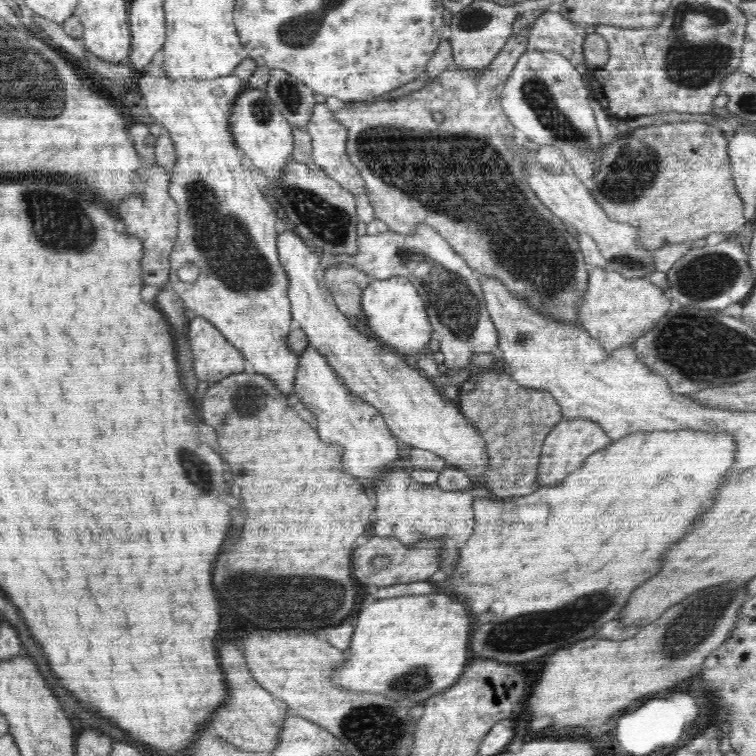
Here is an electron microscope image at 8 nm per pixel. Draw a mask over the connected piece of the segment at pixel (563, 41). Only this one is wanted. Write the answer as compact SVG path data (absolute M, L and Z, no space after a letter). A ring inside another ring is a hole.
M546 10L531 22L528 32L528 51L552 51L558 53L572 65L585 71L583 42L585 26L564 18L557 10Z

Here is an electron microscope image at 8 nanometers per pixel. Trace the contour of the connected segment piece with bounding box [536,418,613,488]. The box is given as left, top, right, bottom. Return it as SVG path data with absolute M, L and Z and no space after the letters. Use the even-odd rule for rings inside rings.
M562 418L561 422L552 428L552 432L548 434L542 443L536 484L544 488L560 483L568 476L568 474L570 474L570 472L580 468L583 464L583 460L586 460L590 454L594 454L596 450L604 450L604 448L608 446L608 444L612 444L612 442L613 440L605 433L605 430L602 429L596 422L593 422L593 420L572 419L570 421Z

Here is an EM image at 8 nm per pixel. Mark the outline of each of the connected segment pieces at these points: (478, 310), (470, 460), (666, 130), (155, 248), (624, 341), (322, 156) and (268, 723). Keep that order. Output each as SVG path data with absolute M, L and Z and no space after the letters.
M420 225L415 233L407 235L390 230L374 236L359 236L358 250L354 255L337 254L334 257L338 265L355 266L368 274L372 282L396 277L410 280L429 310L429 321L433 328L431 338L440 343L443 363L450 370L466 366L476 368L470 366L470 358L474 354L497 352L499 342L496 327L484 302L481 276L430 226Z
M287 228L284 232L279 233L277 238L277 251L280 264L284 267L284 270L287 271L288 279L291 280L288 284L287 295L290 301L293 324L306 333L309 345L316 349L316 352L320 353L320 356L324 357L325 360L328 361L328 365L336 371L336 376L340 377L340 380L344 381L345 388L348 388L349 392L352 393L352 396L356 397L358 401L362 400L365 404L372 405L372 408L376 409L377 412L384 417L386 424L388 424L388 429L392 431L392 434L400 438L402 442L406 442L406 444L409 444L411 447L421 448L436 454L438 457L442 457L445 465L452 465L452 468L462 469L464 473L468 473L468 477L472 479L474 486L481 485L483 478L486 477L487 468L490 466L490 462L489 455L487 454L486 439L484 439L482 437L482 433L476 429L476 424L472 423L470 418L466 418L462 411L458 412L458 408L456 408L456 406L448 404L448 399L446 399L444 393L441 393L438 389L436 389L422 371L418 368L414 369L414 367L408 365L408 363L404 362L404 359L400 358L400 355L394 354L392 351L382 349L382 346L376 345L376 341L372 342L372 339L368 338L368 335L364 335L364 333L359 332L356 327L352 326L348 317L339 311L332 293L327 288L326 282L324 281L325 270L322 268L322 265L320 265L320 253L317 250L314 250L313 247L309 247L307 243L300 238L300 235L296 235L296 233L292 231L292 228L290 228L290 230Z
M673 121L659 126L650 125L626 130L616 142L606 146L603 154L598 174L593 180L592 196L608 219L638 226L639 246L646 250L688 240L706 239L712 232L721 232L727 237L738 237L746 224L743 216L745 204L737 193L729 161L728 140L722 130L714 124Z
M144 168L140 170L140 178L144 178L144 194L132 194L132 198L124 198L118 206L118 216L124 220L125 232L137 236L143 244L141 267L143 282L148 286L156 286L162 290L170 285L169 256L178 234L178 206L168 194L168 174L164 168Z
M614 266L593 267L590 271L588 290L579 302L579 322L608 353L643 337L668 313L671 300L647 279L625 278L622 269Z
M318 103L314 107L306 129L312 138L313 163L320 166L329 178L338 182L342 187L348 189L354 195L359 222L368 224L374 221L375 213L364 190L364 179L360 177L360 173L358 173L354 164L350 163L348 155L346 155L346 146L348 142L347 130L339 122L334 120L333 111L330 110L326 103Z
M230 642L220 644L218 650L220 650L220 668L224 670L230 696L228 702L224 702L224 706L219 706L211 714L209 726L237 750L248 754L274 753L276 744L279 744L280 727L290 713L288 705L256 683L246 664L247 660L242 656L242 650L238 650Z

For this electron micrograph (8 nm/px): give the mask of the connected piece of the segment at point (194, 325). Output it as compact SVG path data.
M195 317L188 323L188 342L193 358L193 370L199 381L206 380L209 384L222 381L226 377L230 377L231 374L236 374L244 370L244 355L230 344L226 337L214 327L211 322L208 322L205 318Z

